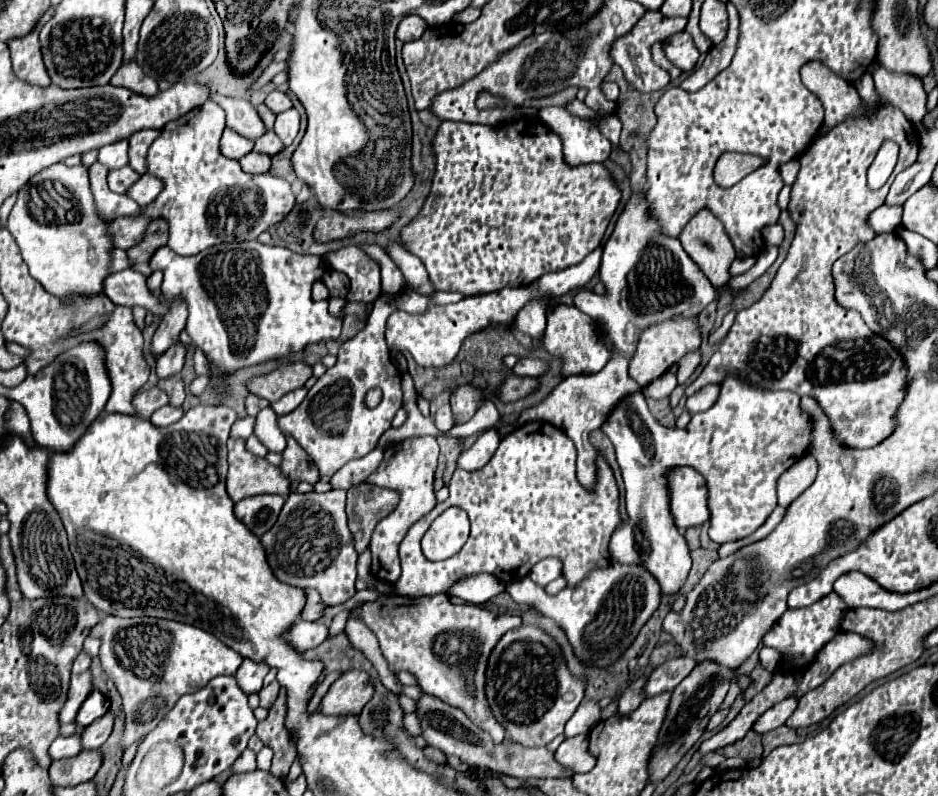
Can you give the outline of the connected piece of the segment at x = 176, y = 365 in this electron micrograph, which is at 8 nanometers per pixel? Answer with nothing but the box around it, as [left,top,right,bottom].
[157,344,187,378]

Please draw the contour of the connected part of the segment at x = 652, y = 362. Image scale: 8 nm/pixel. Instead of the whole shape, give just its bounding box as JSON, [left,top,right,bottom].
[629,318,701,386]

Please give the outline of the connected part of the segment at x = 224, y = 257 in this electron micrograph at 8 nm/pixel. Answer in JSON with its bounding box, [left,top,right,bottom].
[151,240,341,374]

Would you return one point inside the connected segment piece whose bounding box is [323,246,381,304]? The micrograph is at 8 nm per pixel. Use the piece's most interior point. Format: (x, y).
(365, 275)

